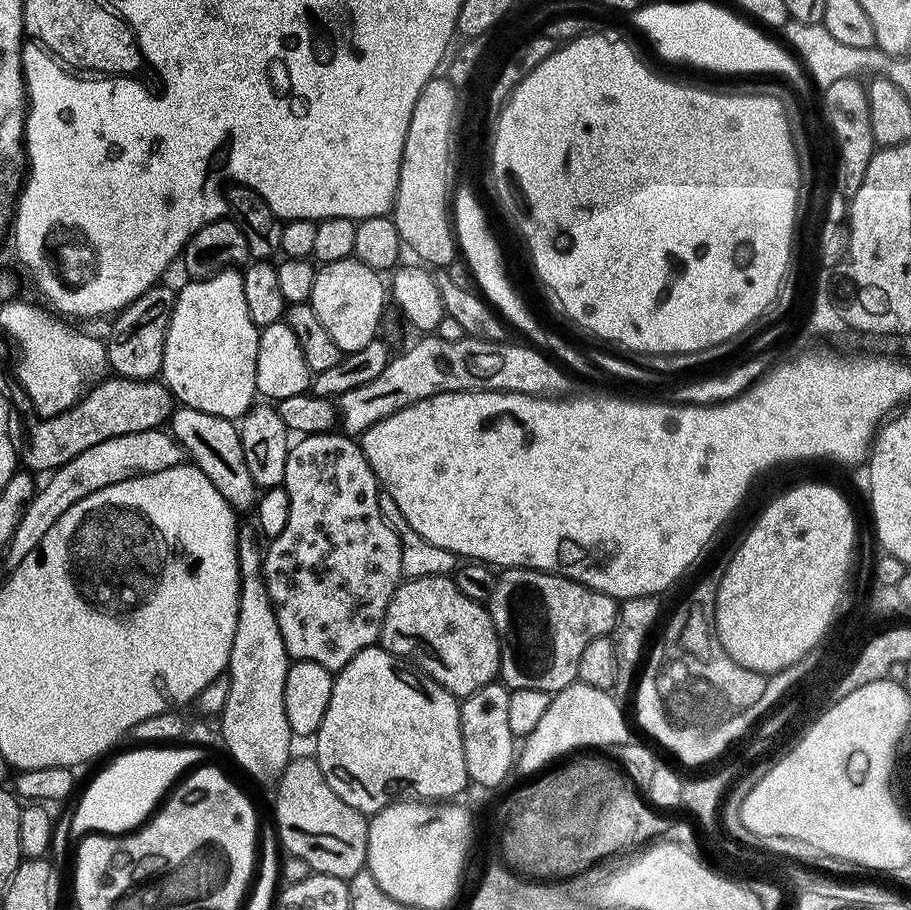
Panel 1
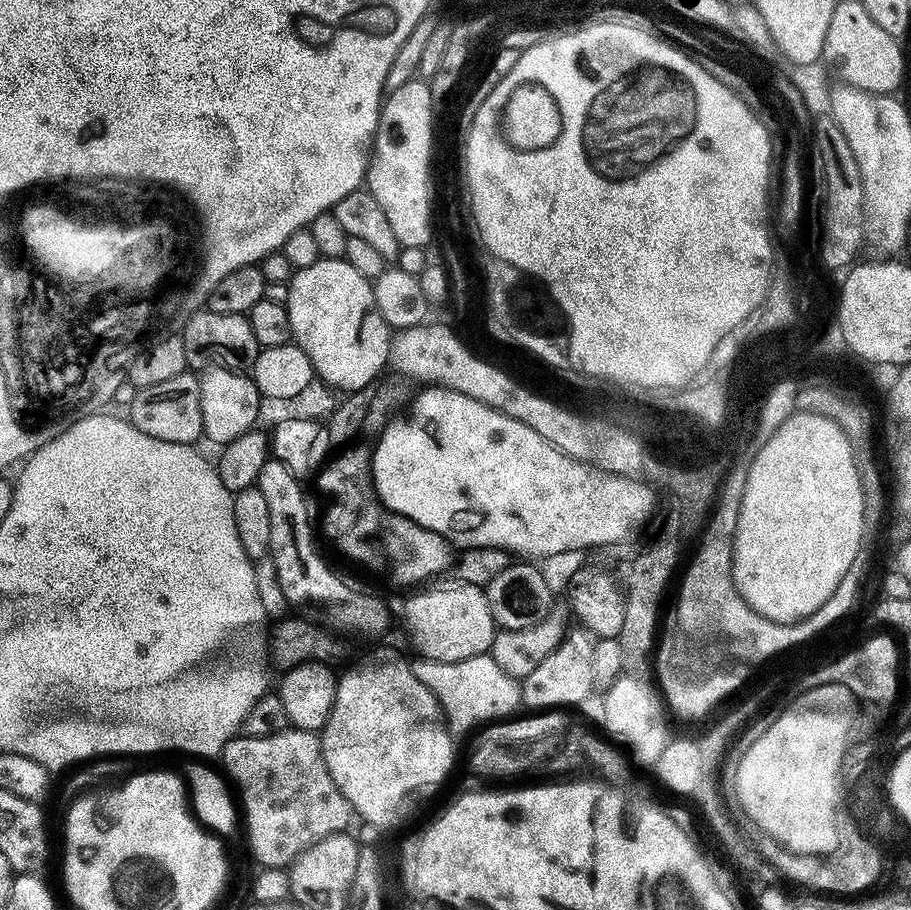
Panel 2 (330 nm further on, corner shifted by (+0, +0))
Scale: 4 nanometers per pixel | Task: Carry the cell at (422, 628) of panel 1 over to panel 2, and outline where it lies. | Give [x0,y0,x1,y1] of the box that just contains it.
[408,582,498,662]

